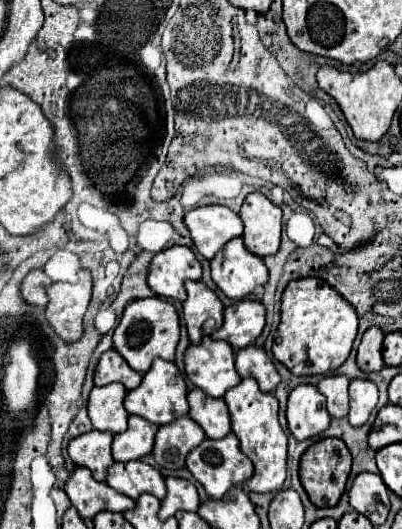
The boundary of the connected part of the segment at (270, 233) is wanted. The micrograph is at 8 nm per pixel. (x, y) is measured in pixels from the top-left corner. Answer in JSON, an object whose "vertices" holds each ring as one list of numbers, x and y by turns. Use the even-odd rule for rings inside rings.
{"vertices":[[255,191,247,195,239,215,245,225,245,247,261,259,275,255,281,245,281,209,271,203,263,193]]}

